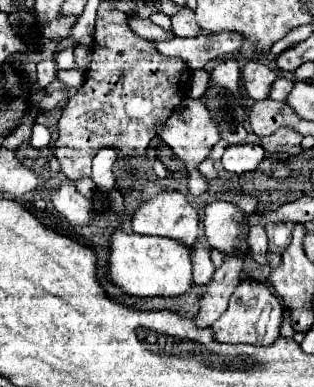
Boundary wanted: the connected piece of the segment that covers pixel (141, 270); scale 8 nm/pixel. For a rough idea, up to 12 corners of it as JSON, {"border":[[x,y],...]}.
{"border":[[114,229],[106,279],[134,297],[192,281],[190,247]]}

